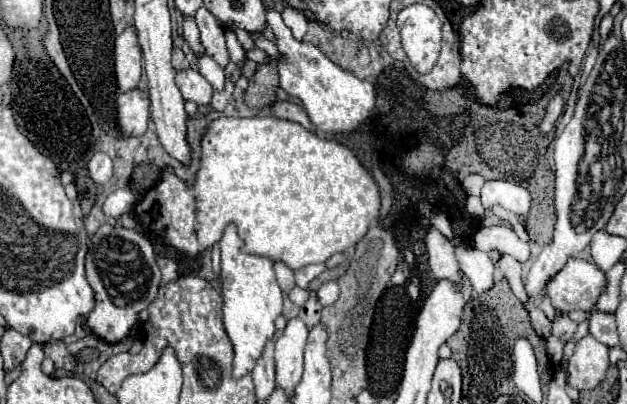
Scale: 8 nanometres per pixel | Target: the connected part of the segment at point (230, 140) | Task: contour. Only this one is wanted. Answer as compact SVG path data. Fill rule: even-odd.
M274 116L214 120L202 138L202 168L196 176L196 184L186 186L172 170L166 170L158 186L146 192L134 208L144 228L158 232L170 246L188 256L196 256L216 244L224 228L234 222L250 254L282 260L292 270L326 262L332 254L354 248L368 232L378 210L378 186L350 148L336 140L320 138L296 122Z

